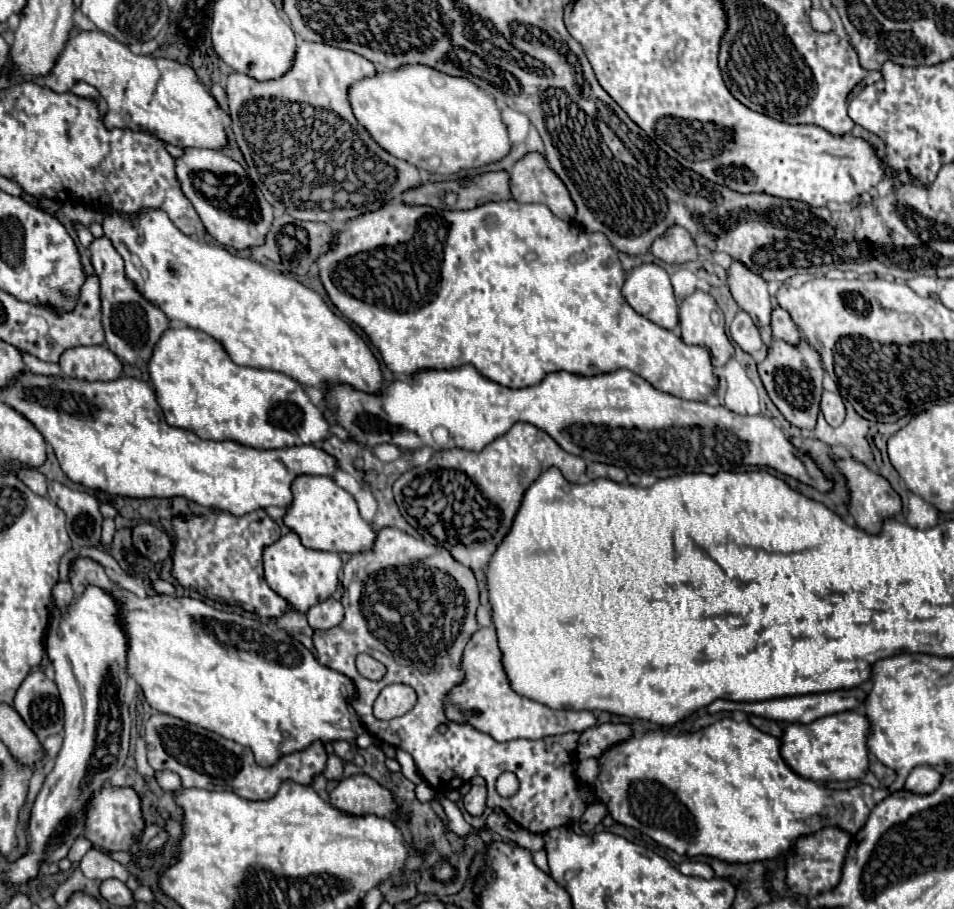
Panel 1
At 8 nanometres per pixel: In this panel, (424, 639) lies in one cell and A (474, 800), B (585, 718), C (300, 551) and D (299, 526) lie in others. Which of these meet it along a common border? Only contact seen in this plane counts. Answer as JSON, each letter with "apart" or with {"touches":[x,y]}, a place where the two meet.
{"A":{"touches":[487,797]},"B":{"touches":[480,729]},"C":{"touches":[340,578]},"D":{"touches":[370,550]}}

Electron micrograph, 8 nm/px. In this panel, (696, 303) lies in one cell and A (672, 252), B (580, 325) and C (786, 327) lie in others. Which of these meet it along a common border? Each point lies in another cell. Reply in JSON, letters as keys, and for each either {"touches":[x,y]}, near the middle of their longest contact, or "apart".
{"A":"apart","B":{"touches":[697,345]},"C":"apart"}

